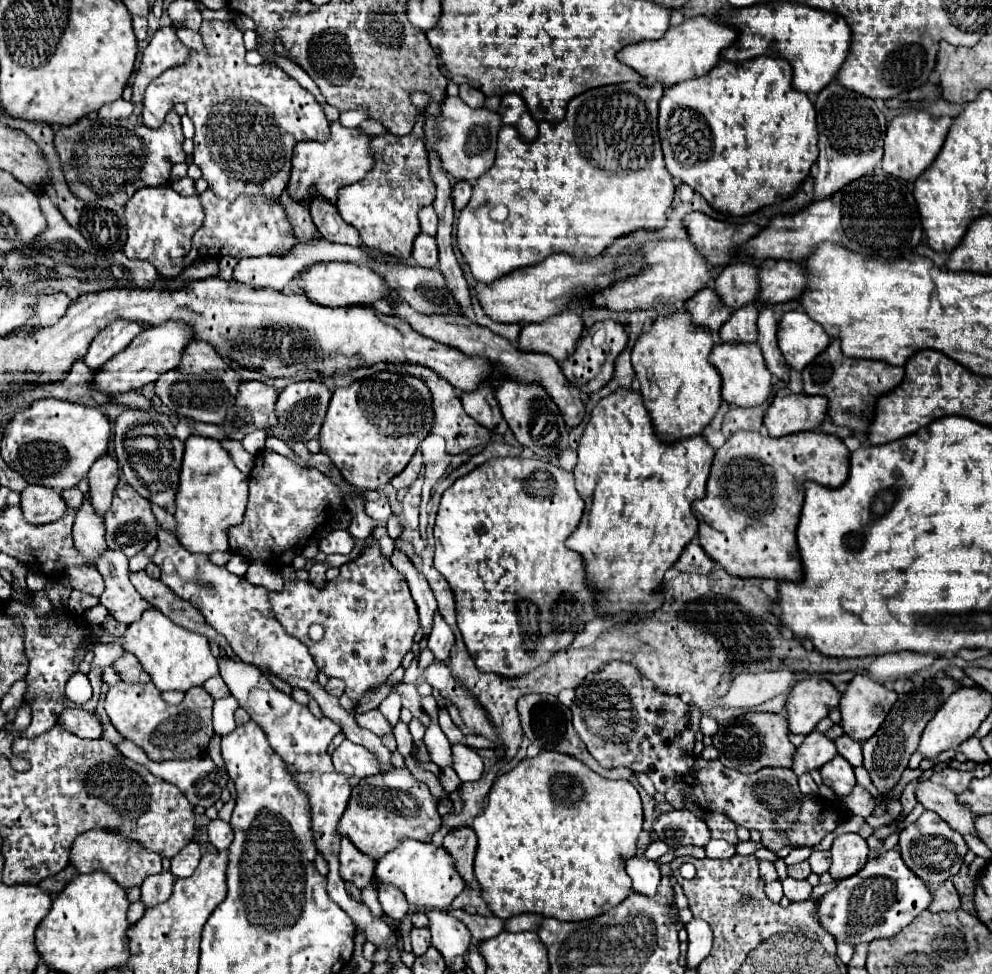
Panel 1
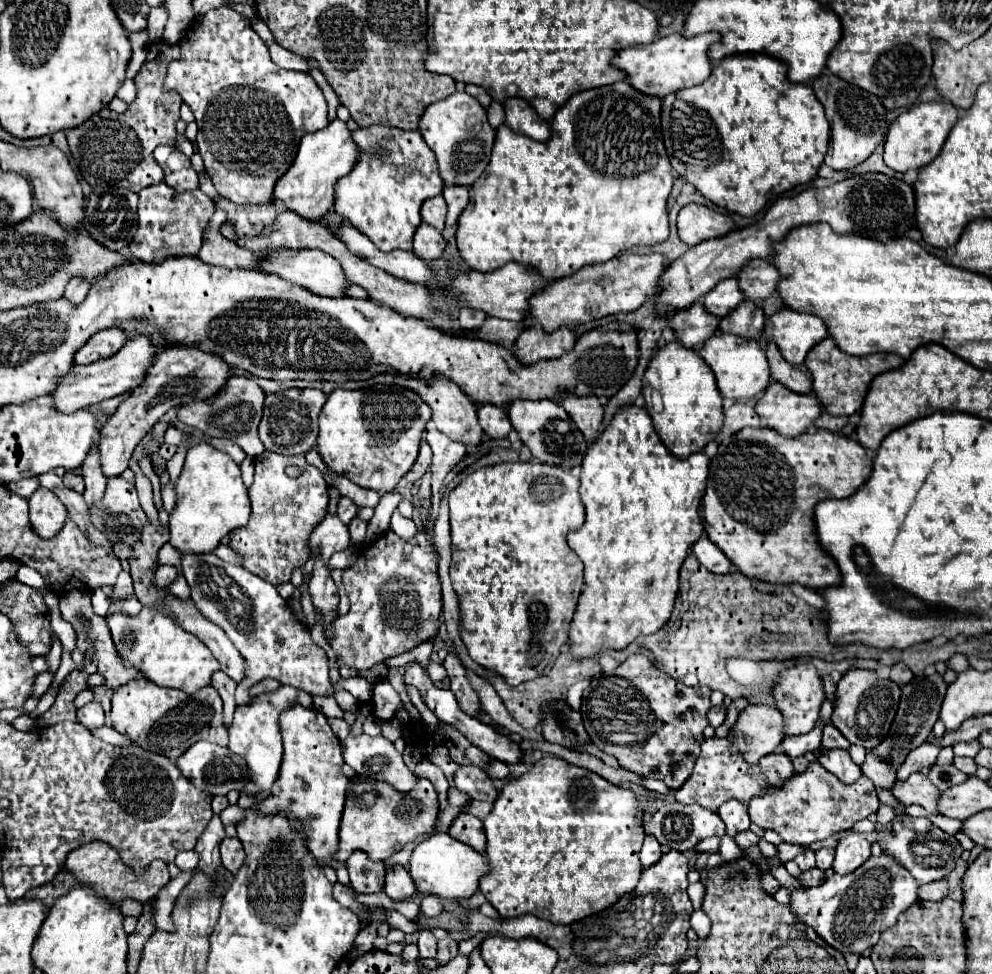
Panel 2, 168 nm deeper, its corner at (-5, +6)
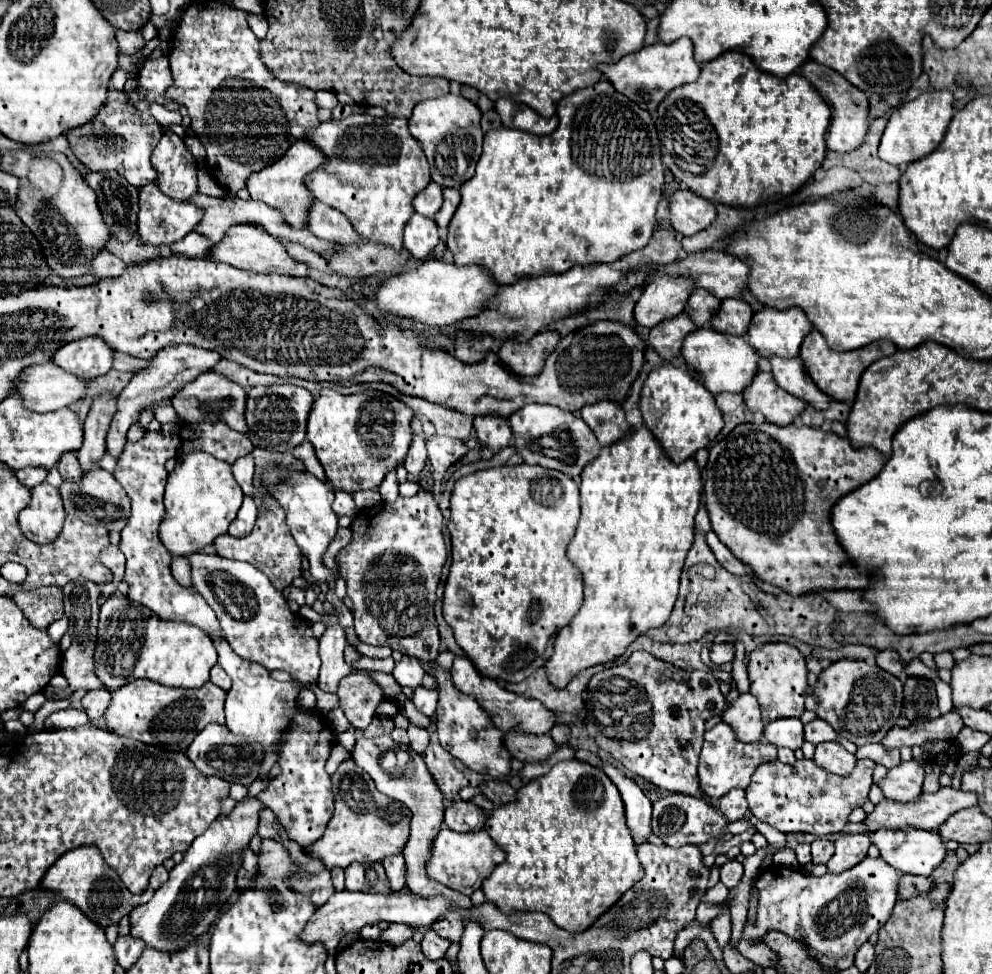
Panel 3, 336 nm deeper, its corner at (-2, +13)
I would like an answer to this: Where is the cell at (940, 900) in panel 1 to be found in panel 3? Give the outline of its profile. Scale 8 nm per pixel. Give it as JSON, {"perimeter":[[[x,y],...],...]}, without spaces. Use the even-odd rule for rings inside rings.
{"perimeter":[[[903,874],[903,878],[899,880],[899,898],[913,898],[913,896],[929,892],[931,888],[933,888],[933,880],[931,878]]]}

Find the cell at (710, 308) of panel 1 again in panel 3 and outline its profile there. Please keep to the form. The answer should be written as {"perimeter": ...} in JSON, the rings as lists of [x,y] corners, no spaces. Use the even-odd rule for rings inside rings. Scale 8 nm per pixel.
{"perimeter":[[[683,312],[675,318],[663,320],[657,326],[653,326],[649,334],[649,342],[651,346],[655,346],[655,350],[659,350],[659,354],[663,354],[665,360],[673,360],[681,352],[685,336],[695,330],[697,330],[695,322],[687,312]]]}

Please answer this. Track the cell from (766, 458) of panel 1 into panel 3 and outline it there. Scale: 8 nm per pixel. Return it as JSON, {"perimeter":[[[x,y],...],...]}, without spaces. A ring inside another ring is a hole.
{"perimeter":[[[763,422],[763,424],[739,424],[735,426],[735,430],[729,432],[729,436],[721,442],[717,442],[711,450],[709,450],[709,462],[703,470],[703,482],[705,482],[705,508],[707,508],[707,514],[709,514],[709,520],[711,520],[711,528],[713,532],[719,536],[719,540],[733,552],[733,556],[737,560],[741,560],[743,564],[747,564],[755,576],[767,584],[773,584],[789,594],[805,594],[805,592],[817,592],[817,590],[863,590],[867,588],[869,580],[865,574],[859,574],[851,560],[847,558],[845,550],[837,544],[835,540],[835,532],[831,528],[831,522],[829,522],[829,510],[831,506],[845,494],[849,494],[851,490],[863,486],[865,482],[869,482],[871,478],[875,478],[879,474],[879,470],[883,468],[885,464],[885,456],[881,452],[877,452],[875,448],[871,446],[863,446],[863,448],[853,448],[853,444],[849,442],[849,438],[841,438],[837,436],[835,432],[823,432],[819,428],[807,428],[807,426],[801,426],[801,428],[795,428],[795,424],[789,424],[789,426],[775,426],[775,424],[769,424],[769,422]]]}

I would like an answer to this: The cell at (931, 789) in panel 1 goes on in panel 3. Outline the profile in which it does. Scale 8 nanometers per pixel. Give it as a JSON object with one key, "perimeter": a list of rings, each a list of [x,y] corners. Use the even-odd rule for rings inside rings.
{"perimeter":[[[915,760],[901,762],[899,766],[891,768],[887,776],[879,782],[885,798],[897,802],[913,802],[921,796],[923,786],[923,766]]]}

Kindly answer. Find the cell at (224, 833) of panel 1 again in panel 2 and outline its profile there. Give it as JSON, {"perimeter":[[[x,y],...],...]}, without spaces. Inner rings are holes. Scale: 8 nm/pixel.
{"perimeter":[[[226,837],[226,841],[222,841],[222,845],[220,845],[220,853],[222,853],[224,867],[232,875],[238,873],[238,869],[242,867],[242,861],[246,859],[246,853],[242,849],[242,843],[236,837]]]}

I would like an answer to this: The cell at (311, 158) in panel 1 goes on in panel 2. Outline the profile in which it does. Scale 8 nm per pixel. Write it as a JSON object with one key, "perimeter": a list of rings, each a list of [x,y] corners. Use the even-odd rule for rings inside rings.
{"perimeter":[[[334,119],[326,129],[302,137],[294,163],[274,187],[274,201],[282,201],[288,211],[294,211],[308,221],[322,221],[334,205],[334,183],[352,171],[356,159],[358,145],[354,145],[346,123]]]}

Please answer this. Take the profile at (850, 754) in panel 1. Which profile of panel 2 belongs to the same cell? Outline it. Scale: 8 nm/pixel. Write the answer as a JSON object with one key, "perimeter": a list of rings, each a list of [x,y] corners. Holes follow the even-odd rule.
{"perimeter":[[[826,725],[824,731],[822,731],[822,749],[828,751],[828,749],[848,749],[850,743],[846,741],[846,737],[834,729],[834,725]]]}

